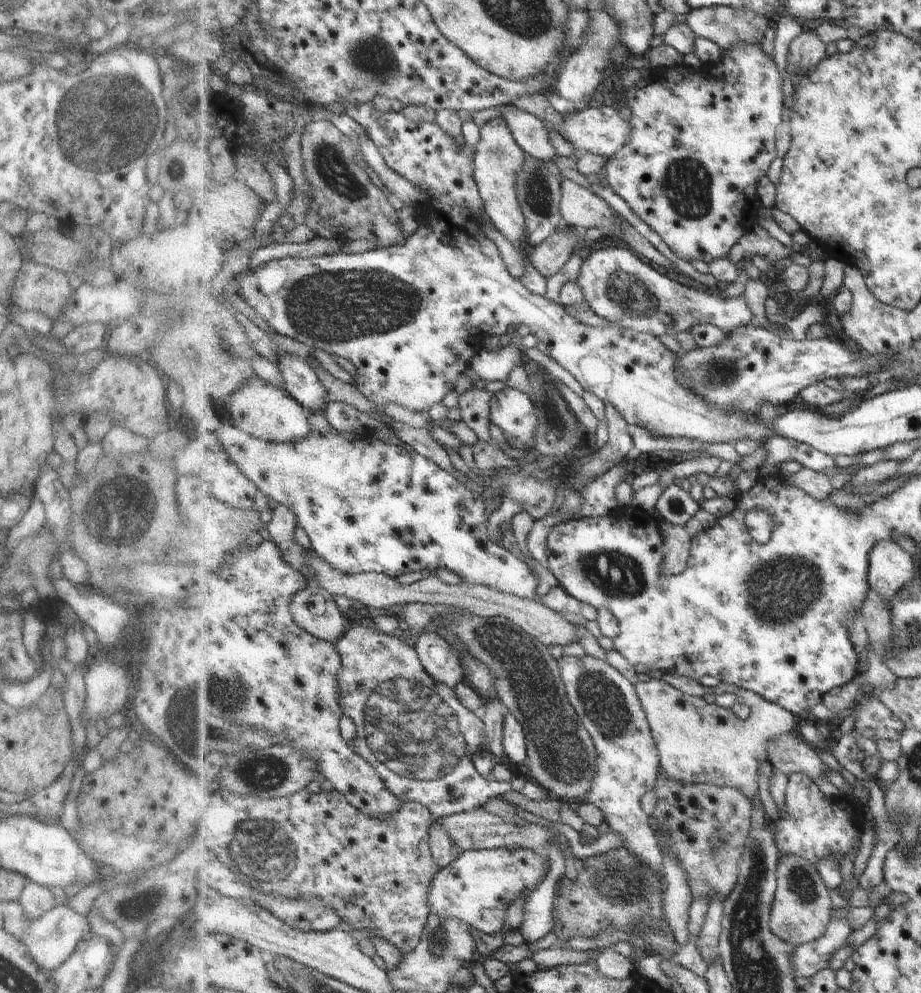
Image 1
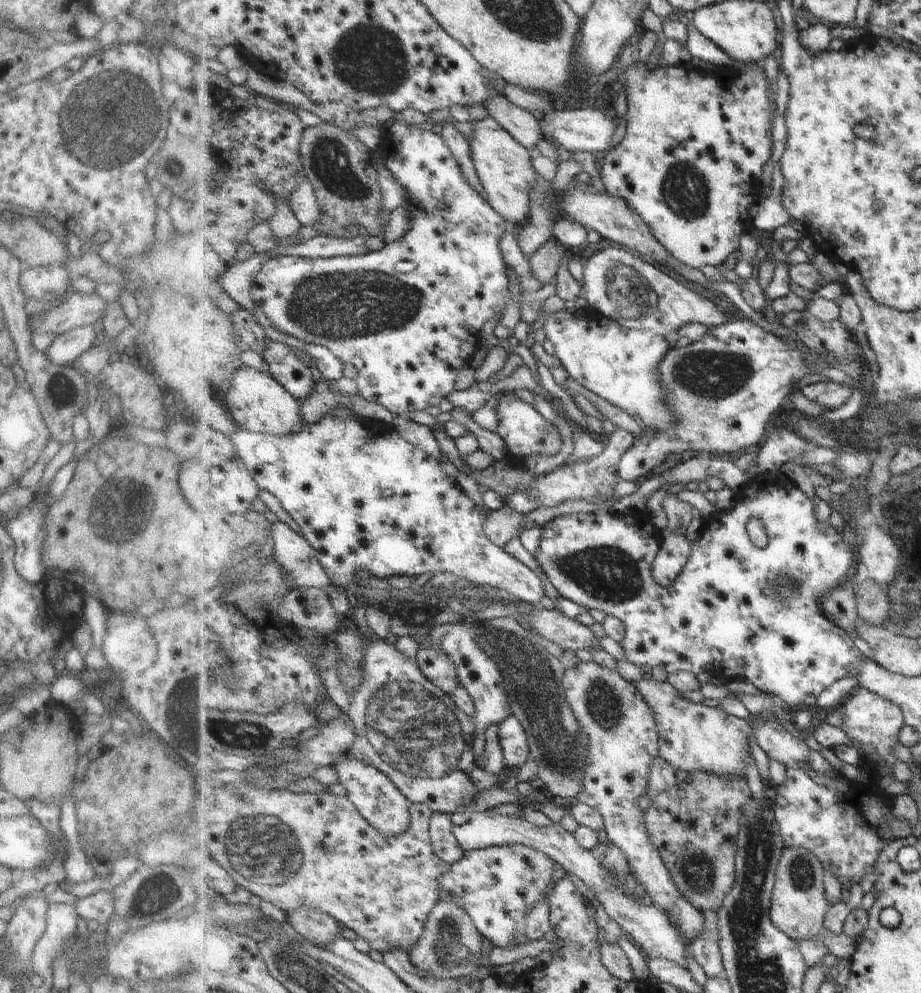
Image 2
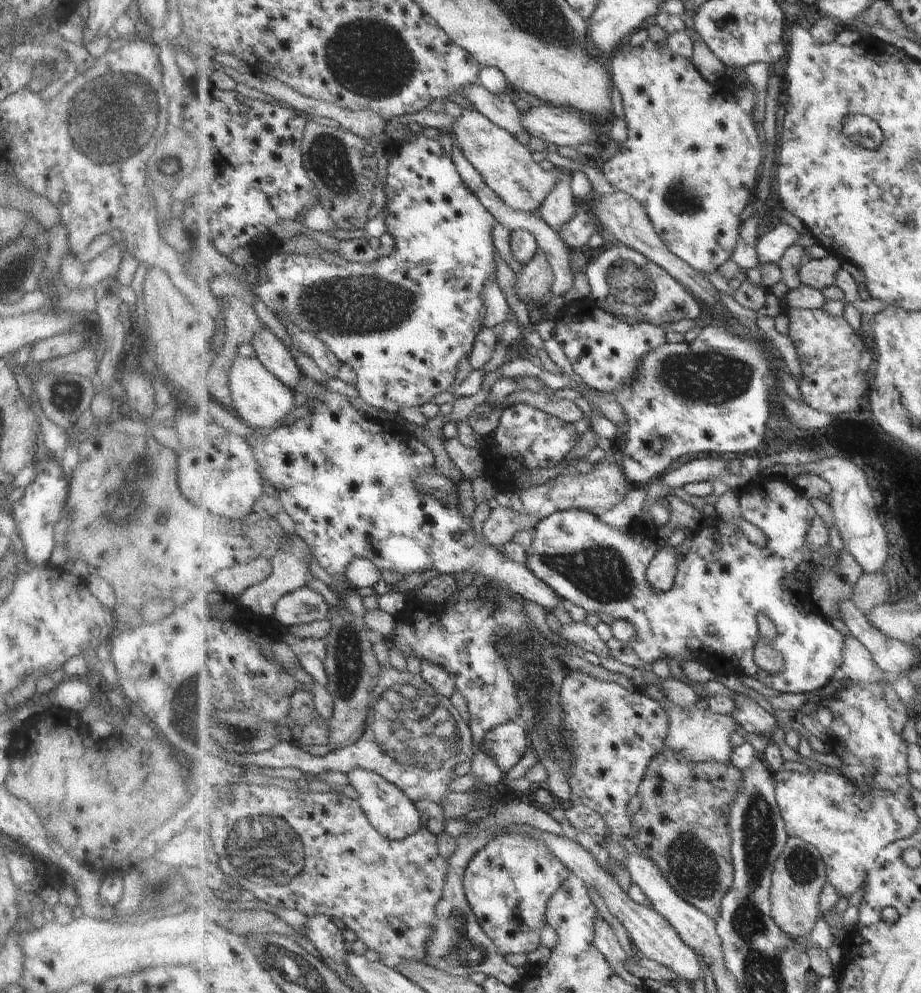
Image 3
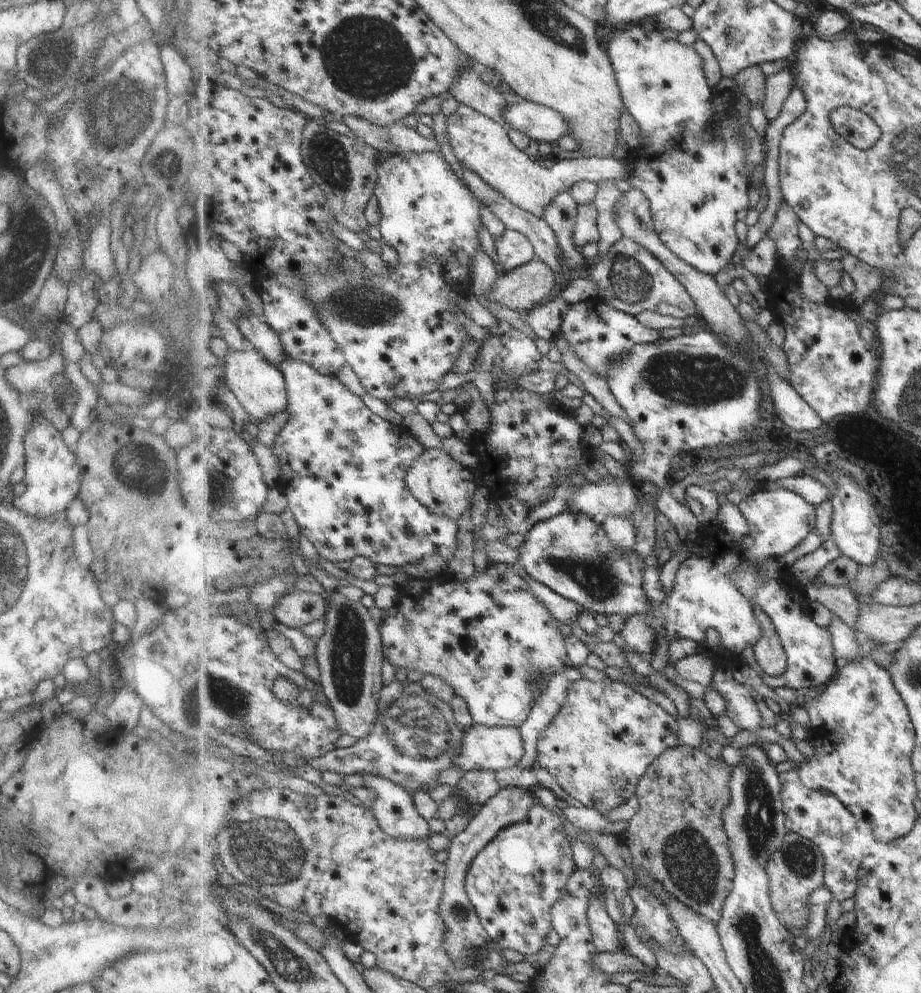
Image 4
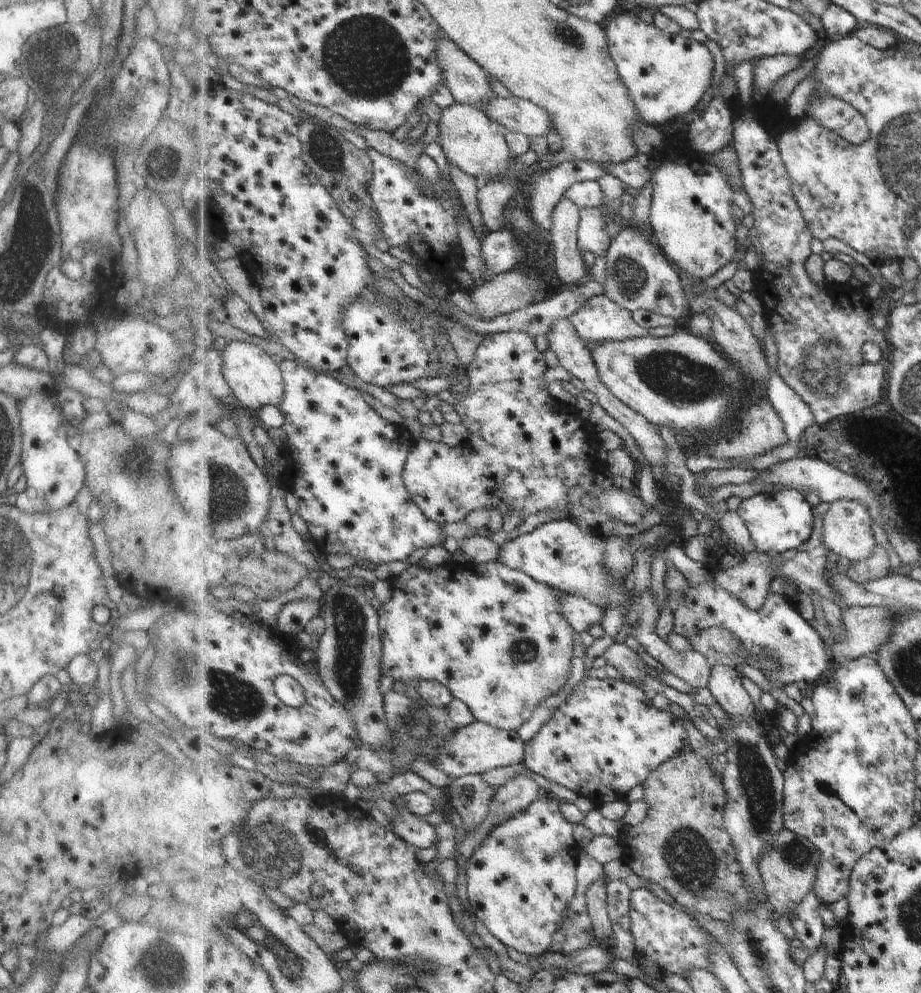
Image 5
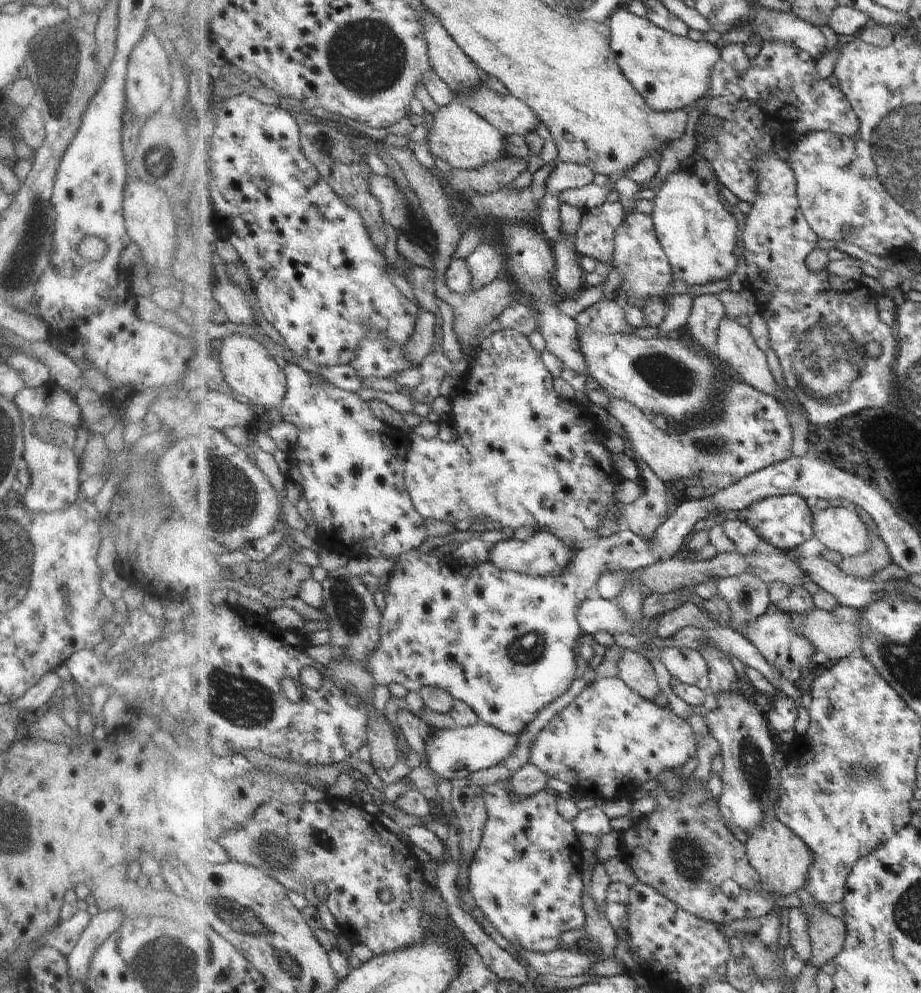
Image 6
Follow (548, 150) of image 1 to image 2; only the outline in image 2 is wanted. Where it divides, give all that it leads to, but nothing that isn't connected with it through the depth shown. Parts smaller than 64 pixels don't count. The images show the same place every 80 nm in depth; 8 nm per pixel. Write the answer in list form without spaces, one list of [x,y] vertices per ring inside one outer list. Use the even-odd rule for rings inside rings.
[[[497,96],[489,102],[483,102],[482,106],[527,150],[537,149],[537,142],[543,140],[543,130],[535,115],[515,106],[506,96]]]

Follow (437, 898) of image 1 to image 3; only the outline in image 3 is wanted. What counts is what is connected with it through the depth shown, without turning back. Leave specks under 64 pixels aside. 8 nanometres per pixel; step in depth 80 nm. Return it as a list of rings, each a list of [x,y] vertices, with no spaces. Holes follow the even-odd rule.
[[[511,831],[497,835],[481,849],[467,865],[463,879],[469,904],[477,915],[487,936],[496,942],[503,954],[529,954],[541,946],[541,928],[548,924],[548,904],[561,885],[573,875],[563,860],[541,840],[525,831]]]

